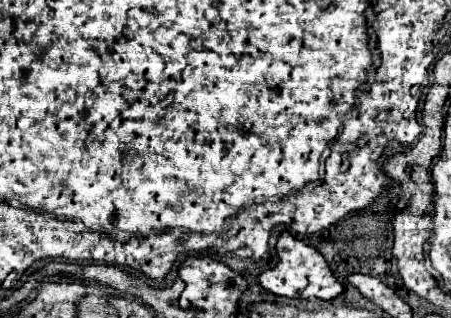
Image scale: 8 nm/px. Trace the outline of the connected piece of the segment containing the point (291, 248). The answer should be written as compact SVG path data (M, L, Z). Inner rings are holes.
M286 230L280 232L280 236L278 236L276 256L278 256L278 262L258 276L258 284L264 290L278 294L278 296L290 296L290 298L316 296L316 298L322 298L322 300L330 300L330 298L336 298L338 294L342 294L344 286L334 278L326 260L322 258L322 254L316 248L308 246L306 242L294 238Z

